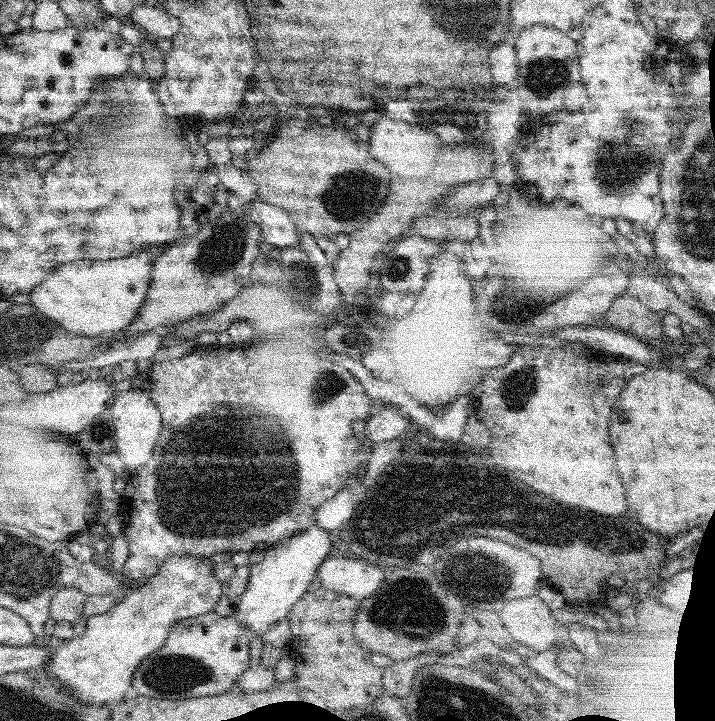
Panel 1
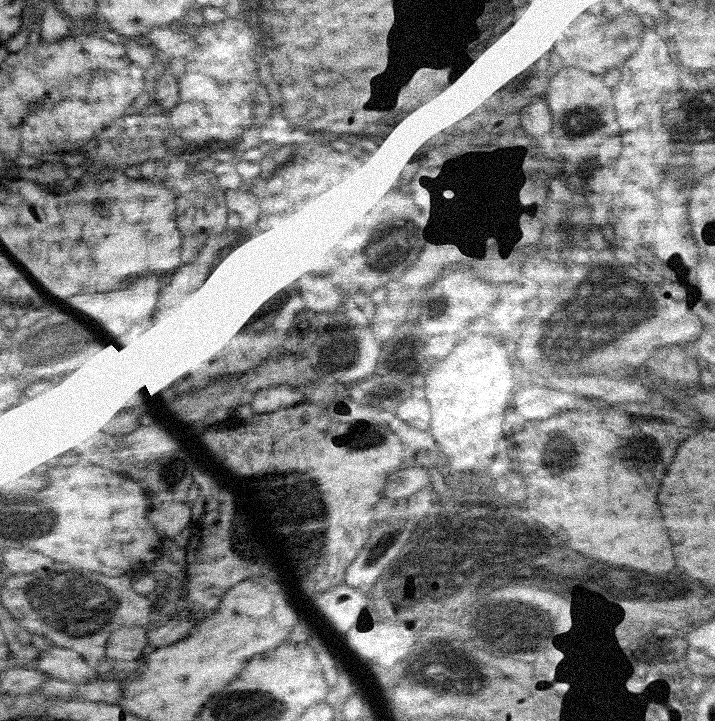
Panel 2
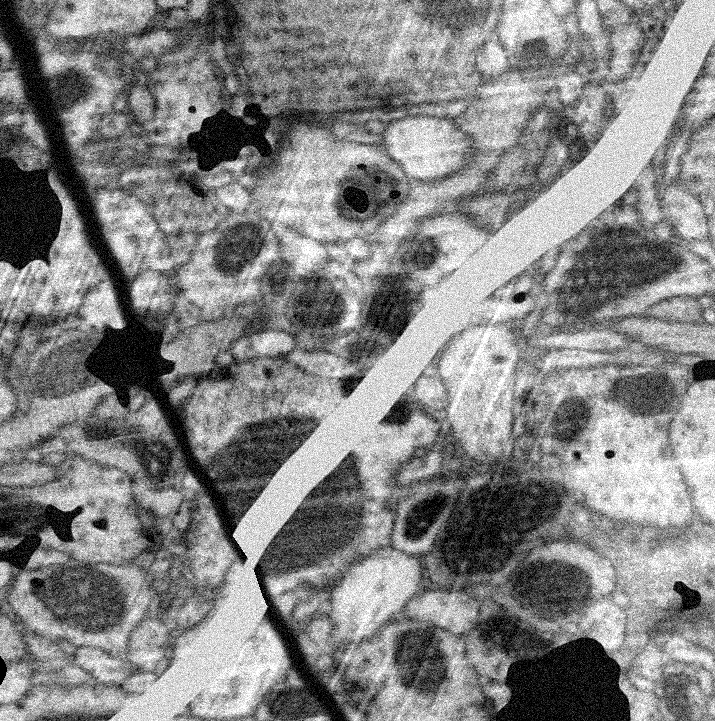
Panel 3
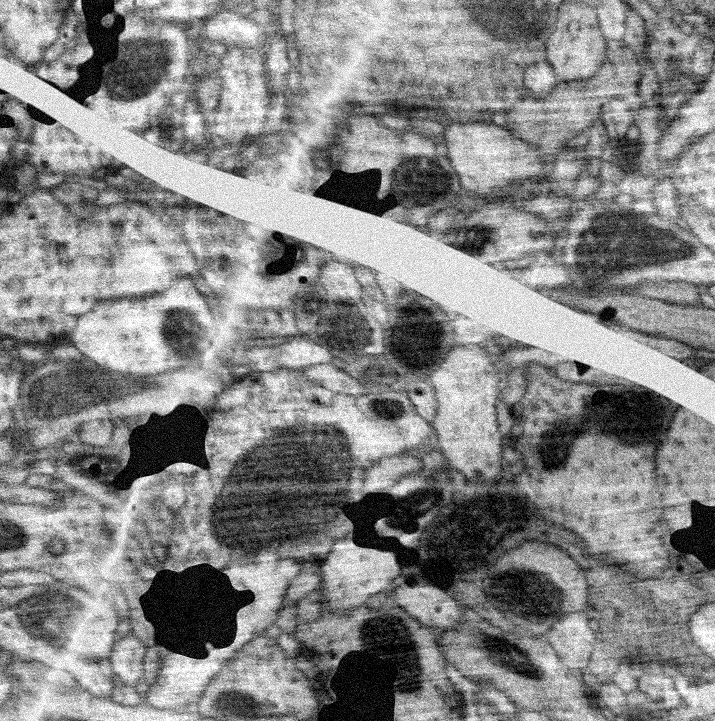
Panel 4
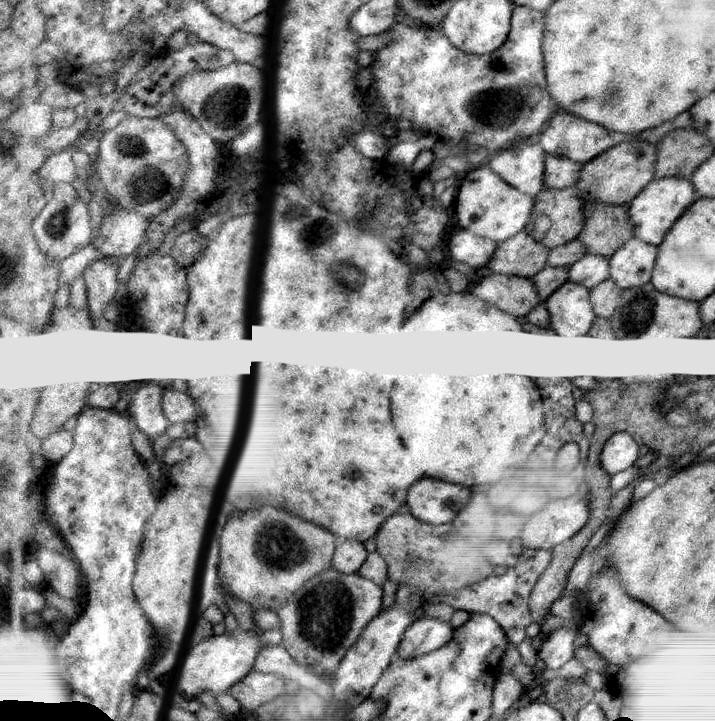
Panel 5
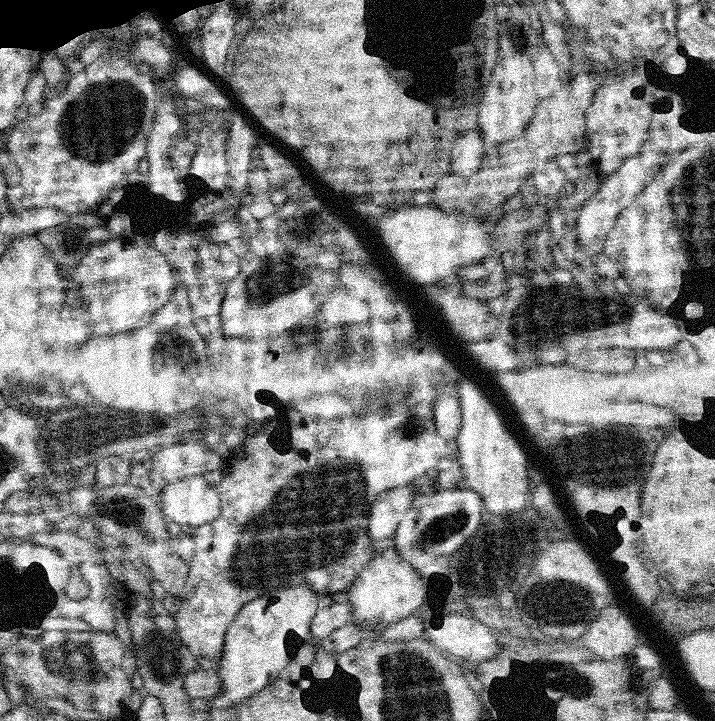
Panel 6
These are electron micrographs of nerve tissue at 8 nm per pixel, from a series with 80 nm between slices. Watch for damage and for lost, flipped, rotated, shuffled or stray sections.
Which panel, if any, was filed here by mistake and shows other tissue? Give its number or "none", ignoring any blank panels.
5

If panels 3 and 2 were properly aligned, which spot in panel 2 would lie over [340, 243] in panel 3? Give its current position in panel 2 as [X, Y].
[368, 289]

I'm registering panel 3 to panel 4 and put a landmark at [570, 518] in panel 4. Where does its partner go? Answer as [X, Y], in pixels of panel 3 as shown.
[588, 497]

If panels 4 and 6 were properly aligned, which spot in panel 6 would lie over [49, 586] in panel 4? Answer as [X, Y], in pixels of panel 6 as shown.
[70, 633]

